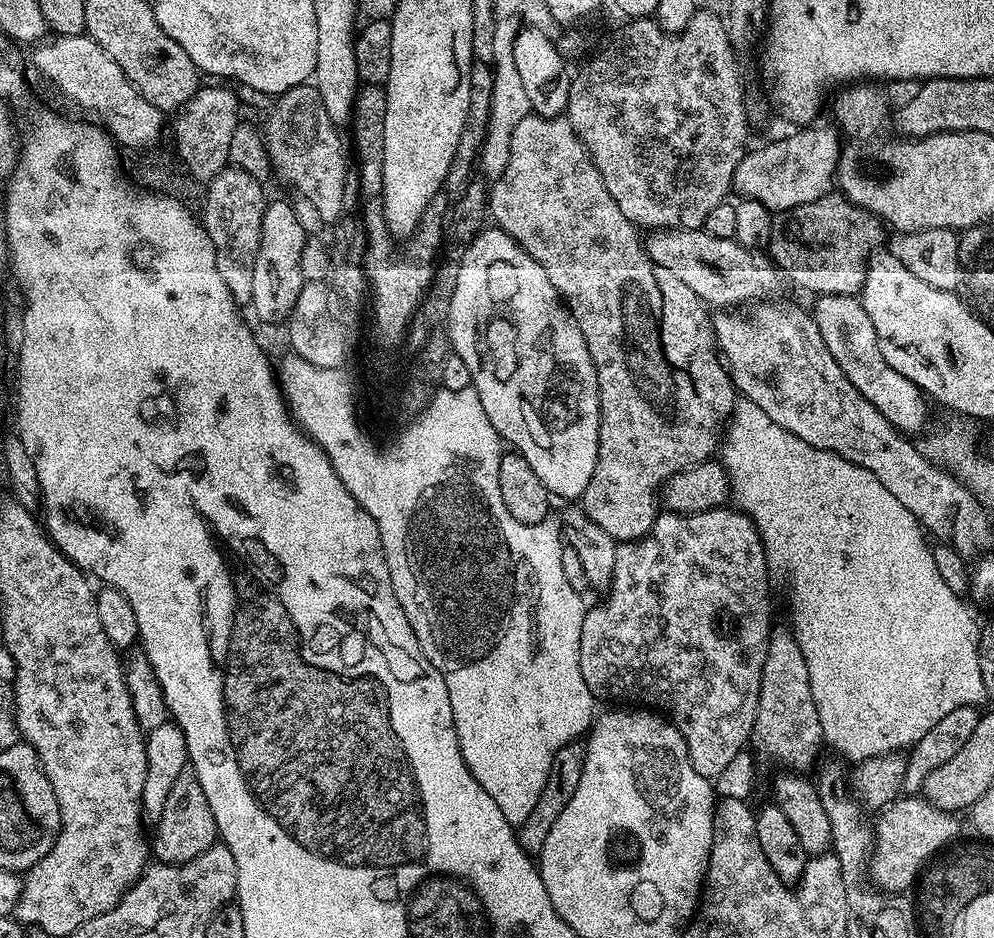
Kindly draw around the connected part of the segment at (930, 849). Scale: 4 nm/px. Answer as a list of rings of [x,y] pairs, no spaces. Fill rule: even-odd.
[[[916,794],[901,795],[887,805],[879,816],[880,821],[874,824],[872,853],[866,864],[867,875],[872,875],[873,882],[877,884],[873,885],[881,893],[907,893],[907,888],[915,882],[919,872],[921,875],[928,861],[957,839],[957,817],[951,812],[935,808],[928,800]]]

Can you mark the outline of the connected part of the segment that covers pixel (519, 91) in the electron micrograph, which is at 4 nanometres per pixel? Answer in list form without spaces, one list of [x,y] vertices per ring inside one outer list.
[[[511,35],[493,39],[490,53],[491,63],[494,65],[492,77],[494,90],[490,102],[490,118],[488,129],[484,135],[484,142],[480,145],[478,153],[479,167],[484,167],[483,175],[489,181],[495,182],[506,170],[506,162],[510,162],[510,138],[514,138],[514,130],[518,122],[532,112],[530,98],[522,87],[522,78],[518,78],[518,66],[514,66],[514,50],[512,49],[513,37]]]

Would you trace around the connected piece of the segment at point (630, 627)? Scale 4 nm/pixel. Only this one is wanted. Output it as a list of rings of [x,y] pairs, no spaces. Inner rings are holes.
[[[725,506],[723,508],[712,508],[709,512],[690,512],[681,514],[678,512],[669,512],[667,510],[661,511],[657,515],[656,521],[652,524],[652,528],[640,540],[630,540],[621,543],[616,549],[616,557],[614,558],[614,572],[612,574],[612,583],[606,589],[605,598],[601,604],[596,604],[587,609],[584,613],[584,621],[582,622],[582,638],[580,639],[580,669],[582,670],[582,678],[586,678],[586,686],[590,686],[593,697],[597,701],[600,700],[629,700],[629,705],[643,706],[648,710],[655,710],[657,713],[663,714],[668,723],[674,725],[682,734],[682,738],[688,747],[688,757],[694,766],[694,770],[698,770],[698,774],[714,778],[718,774],[722,774],[722,770],[726,770],[726,766],[730,766],[730,762],[734,762],[734,758],[740,752],[745,751],[746,745],[749,743],[752,727],[754,726],[754,718],[758,710],[758,690],[762,682],[762,666],[766,662],[766,654],[768,653],[768,638],[774,627],[772,621],[772,596],[768,593],[768,584],[770,585],[770,577],[768,575],[768,563],[766,562],[766,554],[764,553],[764,543],[760,541],[755,526],[751,520],[744,515],[743,512],[737,510],[732,506]]]

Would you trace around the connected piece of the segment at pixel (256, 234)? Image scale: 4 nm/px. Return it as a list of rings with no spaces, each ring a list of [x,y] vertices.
[[[225,166],[221,172],[217,174],[213,180],[207,181],[206,188],[208,193],[204,196],[204,216],[202,212],[202,223],[206,234],[210,234],[210,242],[214,242],[214,258],[216,259],[216,265],[218,266],[218,274],[222,277],[222,282],[226,282],[226,290],[230,290],[230,294],[236,300],[237,305],[248,306],[251,305],[252,295],[254,294],[254,262],[258,262],[258,246],[262,242],[262,214],[268,209],[270,200],[269,197],[264,197],[265,185],[261,181],[256,180],[244,169],[240,169],[233,166]]]

